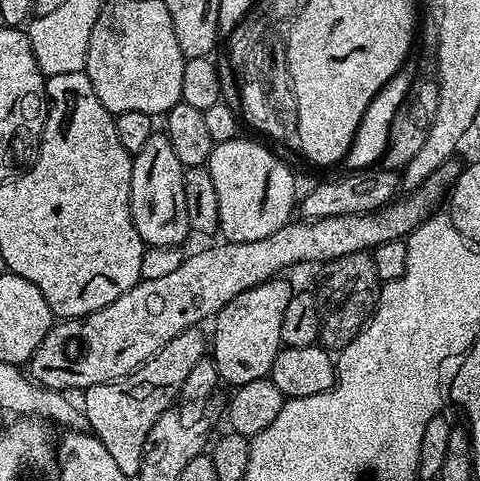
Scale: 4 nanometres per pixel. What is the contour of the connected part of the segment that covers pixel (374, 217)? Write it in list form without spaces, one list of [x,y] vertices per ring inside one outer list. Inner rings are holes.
[[[451,162],[440,166],[434,172],[432,182],[427,183],[424,190],[407,195],[405,198],[395,199],[375,213],[365,212],[359,216],[329,216],[323,220],[301,222],[302,224],[291,222],[276,230],[276,234],[268,234],[268,238],[260,238],[256,242],[239,244],[217,242],[218,244],[212,245],[211,248],[202,248],[191,256],[187,255],[182,264],[176,266],[176,270],[172,270],[172,274],[164,274],[164,278],[141,279],[108,306],[90,315],[71,317],[55,323],[49,334],[45,336],[44,342],[35,350],[32,359],[28,361],[29,375],[35,383],[61,392],[69,392],[68,390],[74,388],[85,390],[92,385],[118,380],[129,372],[137,370],[141,364],[147,364],[160,349],[168,346],[168,342],[172,342],[172,338],[176,338],[176,334],[189,328],[199,327],[203,323],[201,320],[209,321],[223,306],[232,302],[232,298],[236,298],[244,290],[254,288],[265,280],[275,279],[281,273],[278,272],[281,268],[290,268],[293,264],[306,264],[309,260],[320,260],[319,262],[336,260],[353,252],[366,252],[379,248],[384,242],[405,240],[416,226],[420,226],[423,220],[431,215],[433,208],[430,207],[438,196],[438,188],[445,189],[453,185],[460,171],[459,165],[456,164]]]

